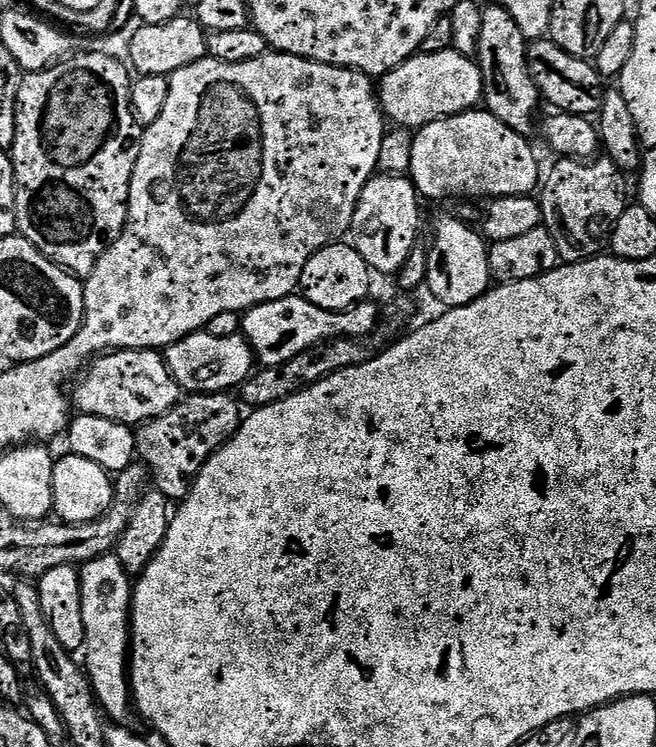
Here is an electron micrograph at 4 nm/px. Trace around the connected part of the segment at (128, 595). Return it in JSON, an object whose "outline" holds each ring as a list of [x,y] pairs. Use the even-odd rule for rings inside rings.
{"outline":[[[115,554],[90,561],[80,568],[82,582],[82,619],[86,622],[86,642],[83,663],[96,699],[113,721],[128,722],[134,716],[134,701],[130,695],[130,625],[132,623],[132,594],[130,573],[120,565]]]}

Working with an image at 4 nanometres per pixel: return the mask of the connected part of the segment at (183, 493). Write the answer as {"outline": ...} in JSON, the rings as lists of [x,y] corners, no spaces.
{"outline":[[[202,392],[188,394],[181,399],[179,404],[171,408],[166,414],[162,414],[157,420],[148,420],[135,429],[136,454],[142,461],[145,469],[150,473],[151,479],[156,480],[155,487],[166,498],[173,502],[184,500],[195,486],[196,479],[205,462],[235,434],[240,425],[244,423],[245,413],[240,412],[242,404],[235,395],[228,392]]]}

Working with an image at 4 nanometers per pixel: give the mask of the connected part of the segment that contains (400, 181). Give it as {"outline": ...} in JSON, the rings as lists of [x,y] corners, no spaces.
{"outline":[[[377,174],[364,187],[362,198],[358,198],[358,206],[352,219],[350,240],[360,251],[362,258],[368,263],[373,273],[380,275],[381,272],[384,276],[390,275],[391,272],[392,275],[399,273],[405,262],[412,257],[413,251],[417,247],[416,235],[420,232],[420,203],[422,203],[422,197],[408,176]]]}

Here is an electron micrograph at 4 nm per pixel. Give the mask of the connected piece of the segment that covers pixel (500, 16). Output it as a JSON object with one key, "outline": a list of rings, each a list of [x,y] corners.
{"outline":[[[498,2],[481,11],[481,34],[474,57],[484,83],[483,107],[497,116],[510,130],[519,136],[531,137],[536,111],[542,105],[542,97],[528,69],[529,41],[522,34],[518,22]]]}

